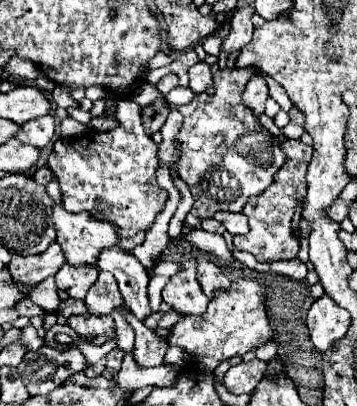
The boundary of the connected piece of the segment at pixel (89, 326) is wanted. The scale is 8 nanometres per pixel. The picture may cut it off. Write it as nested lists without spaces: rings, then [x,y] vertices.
[[[84,313],[84,315],[74,315],[68,319],[68,325],[80,333],[82,337],[86,339],[96,339],[96,337],[106,337],[108,341],[110,339],[116,339],[116,329],[114,329],[114,319],[104,315],[104,317],[96,317],[96,315],[90,315],[90,313]]]

